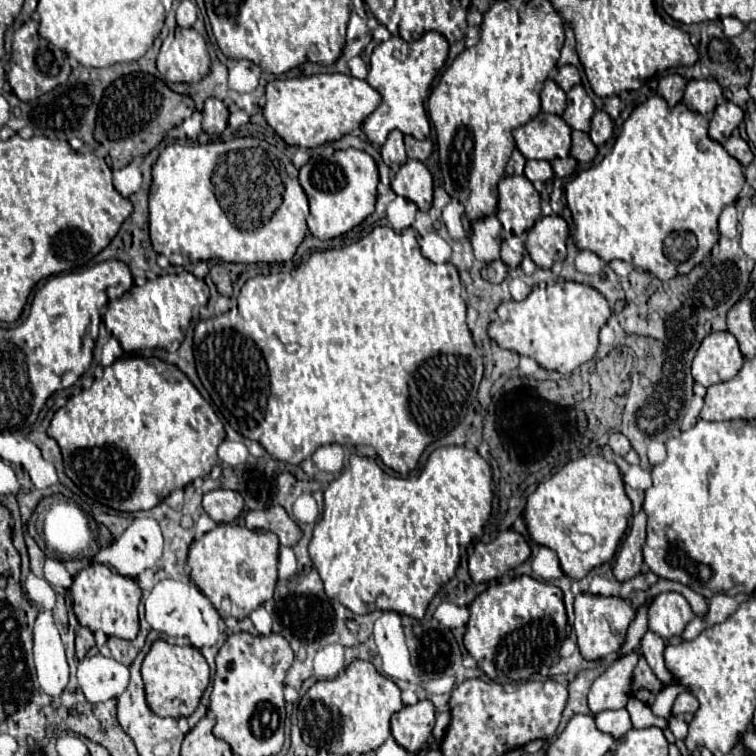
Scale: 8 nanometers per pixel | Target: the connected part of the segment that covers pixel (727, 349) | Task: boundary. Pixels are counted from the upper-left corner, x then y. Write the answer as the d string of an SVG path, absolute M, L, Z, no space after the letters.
M729 331L709 333L691 363L691 375L695 383L711 387L733 379L743 363L737 339Z

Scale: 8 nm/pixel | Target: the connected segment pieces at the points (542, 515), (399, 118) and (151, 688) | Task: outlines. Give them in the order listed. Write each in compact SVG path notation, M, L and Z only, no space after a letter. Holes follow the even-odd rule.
M601 455L569 461L551 479L539 483L539 487L529 495L523 515L529 537L535 543L553 549L559 557L563 573L571 579L583 579L591 569L607 563L615 555L629 525L629 517L631 501L625 495L619 467L605 461ZM565 529L575 533L575 537L579 537L579 545L585 545L585 549L591 541L595 541L595 545L585 553L577 551Z
M429 31L421 39L407 43L401 37L391 37L379 43L371 55L367 83L381 93L381 105L363 121L363 133L371 143L383 145L389 131L399 129L403 135L413 135L415 139L425 139L431 131L425 113L425 99L431 91L431 83L441 71L449 53L449 43L441 33Z
M157 639L141 663L141 675L145 683L145 697L155 715L161 717L189 717L209 685L209 665L199 649L171 645Z

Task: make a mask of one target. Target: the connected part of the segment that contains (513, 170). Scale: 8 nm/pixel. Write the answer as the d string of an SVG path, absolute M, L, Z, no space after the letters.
M515 149L507 163L507 175L523 175L523 167L525 167L525 157L521 155L519 149Z

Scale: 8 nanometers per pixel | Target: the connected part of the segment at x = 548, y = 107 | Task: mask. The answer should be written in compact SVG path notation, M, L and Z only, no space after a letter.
M547 79L541 91L541 109L545 113L557 113L557 115L565 111L565 91L561 91L561 87L557 87L553 79Z

